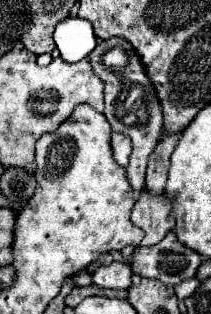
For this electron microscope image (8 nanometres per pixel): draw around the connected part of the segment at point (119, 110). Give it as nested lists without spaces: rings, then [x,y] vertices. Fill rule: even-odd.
[[[111,38],[105,42],[99,42],[97,48],[89,54],[89,60],[97,72],[97,76],[105,82],[105,110],[103,114],[107,116],[111,128],[115,132],[123,132],[133,140],[133,154],[129,158],[127,164],[127,176],[131,182],[131,188],[135,190],[135,198],[139,196],[139,192],[145,186],[145,168],[147,168],[147,158],[153,152],[153,148],[157,146],[157,142],[163,138],[163,110],[161,110],[161,102],[157,100],[157,90],[153,86],[153,82],[147,76],[147,70],[139,58],[139,54],[135,52],[135,48],[125,40],[125,38]],[[113,46],[121,46],[125,50],[125,54],[129,56],[129,64],[115,72],[105,68],[103,64],[103,54],[113,48]]]

